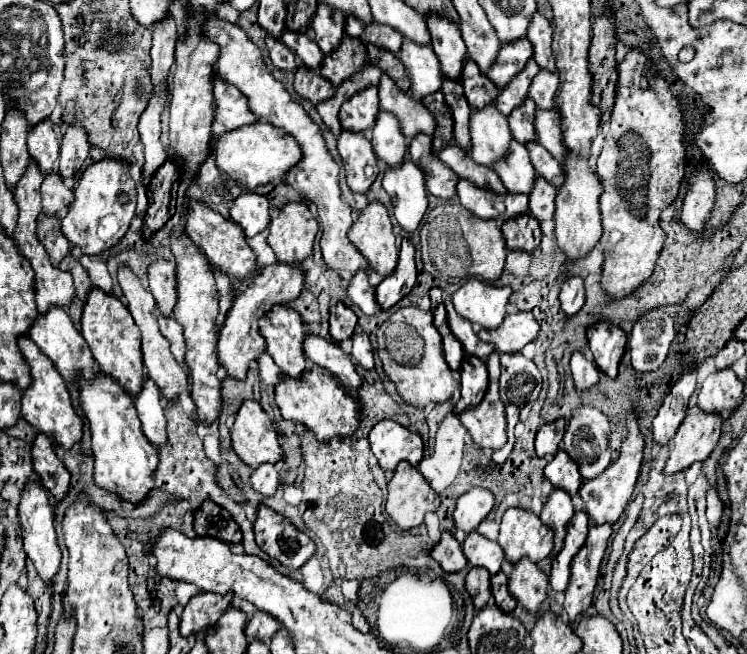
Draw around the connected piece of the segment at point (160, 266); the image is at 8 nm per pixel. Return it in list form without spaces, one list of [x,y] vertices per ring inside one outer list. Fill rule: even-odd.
[[[157,258],[155,262],[149,264],[147,278],[149,278],[149,290],[157,302],[157,308],[161,310],[161,314],[171,316],[173,306],[177,302],[175,264],[165,258]]]

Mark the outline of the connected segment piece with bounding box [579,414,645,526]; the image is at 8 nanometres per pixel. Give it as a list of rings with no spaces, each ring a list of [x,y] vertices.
[[[631,414],[629,416],[629,436],[621,446],[621,458],[613,466],[609,466],[603,474],[599,474],[593,480],[583,482],[583,486],[579,488],[579,496],[583,498],[585,512],[589,514],[591,524],[597,524],[597,526],[599,524],[615,524],[619,520],[619,516],[623,514],[623,508],[627,506],[627,502],[629,502],[629,498],[633,494],[633,488],[635,488],[635,482],[637,482],[637,476],[639,476],[641,458],[643,458],[643,446],[645,446],[643,434],[637,428],[635,414]]]

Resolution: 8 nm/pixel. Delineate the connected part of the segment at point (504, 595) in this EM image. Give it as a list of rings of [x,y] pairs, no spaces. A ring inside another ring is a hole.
[[[499,572],[491,578],[491,592],[493,592],[495,604],[499,610],[509,612],[509,614],[515,610],[517,602],[515,602],[515,598],[511,598],[511,594],[507,590],[507,576],[503,572]]]

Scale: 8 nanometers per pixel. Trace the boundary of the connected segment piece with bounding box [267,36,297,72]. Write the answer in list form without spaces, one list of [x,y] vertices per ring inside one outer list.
[[[267,36],[267,48],[269,48],[269,56],[271,56],[275,68],[295,72],[295,68],[297,68],[295,54],[291,54],[291,50],[287,50],[287,46],[281,44],[281,40],[275,40],[275,38]]]

